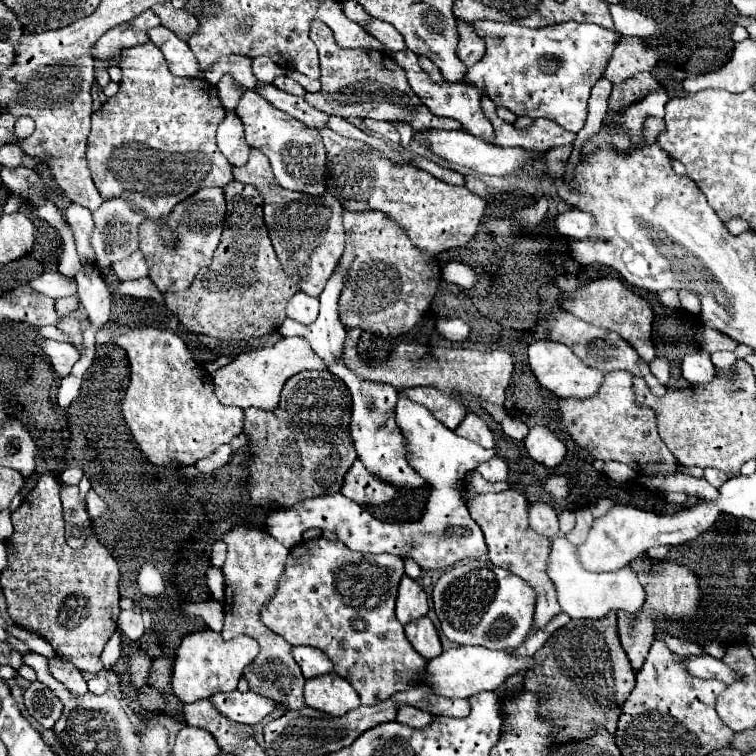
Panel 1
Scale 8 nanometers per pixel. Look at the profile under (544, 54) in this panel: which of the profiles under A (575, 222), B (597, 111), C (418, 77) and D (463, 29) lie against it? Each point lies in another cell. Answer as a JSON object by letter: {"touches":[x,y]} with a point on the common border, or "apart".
{"A":"apart","B":{"touches":[587,103]},"C":{"touches":[475,87]},"D":{"touches":[482,40]}}

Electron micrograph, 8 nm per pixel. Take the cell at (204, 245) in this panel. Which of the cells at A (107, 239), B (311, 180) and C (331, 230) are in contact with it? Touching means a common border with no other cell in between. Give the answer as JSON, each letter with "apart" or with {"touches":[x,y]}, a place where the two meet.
{"A":{"touches":[138,234]},"B":"apart","C":"apart"}

